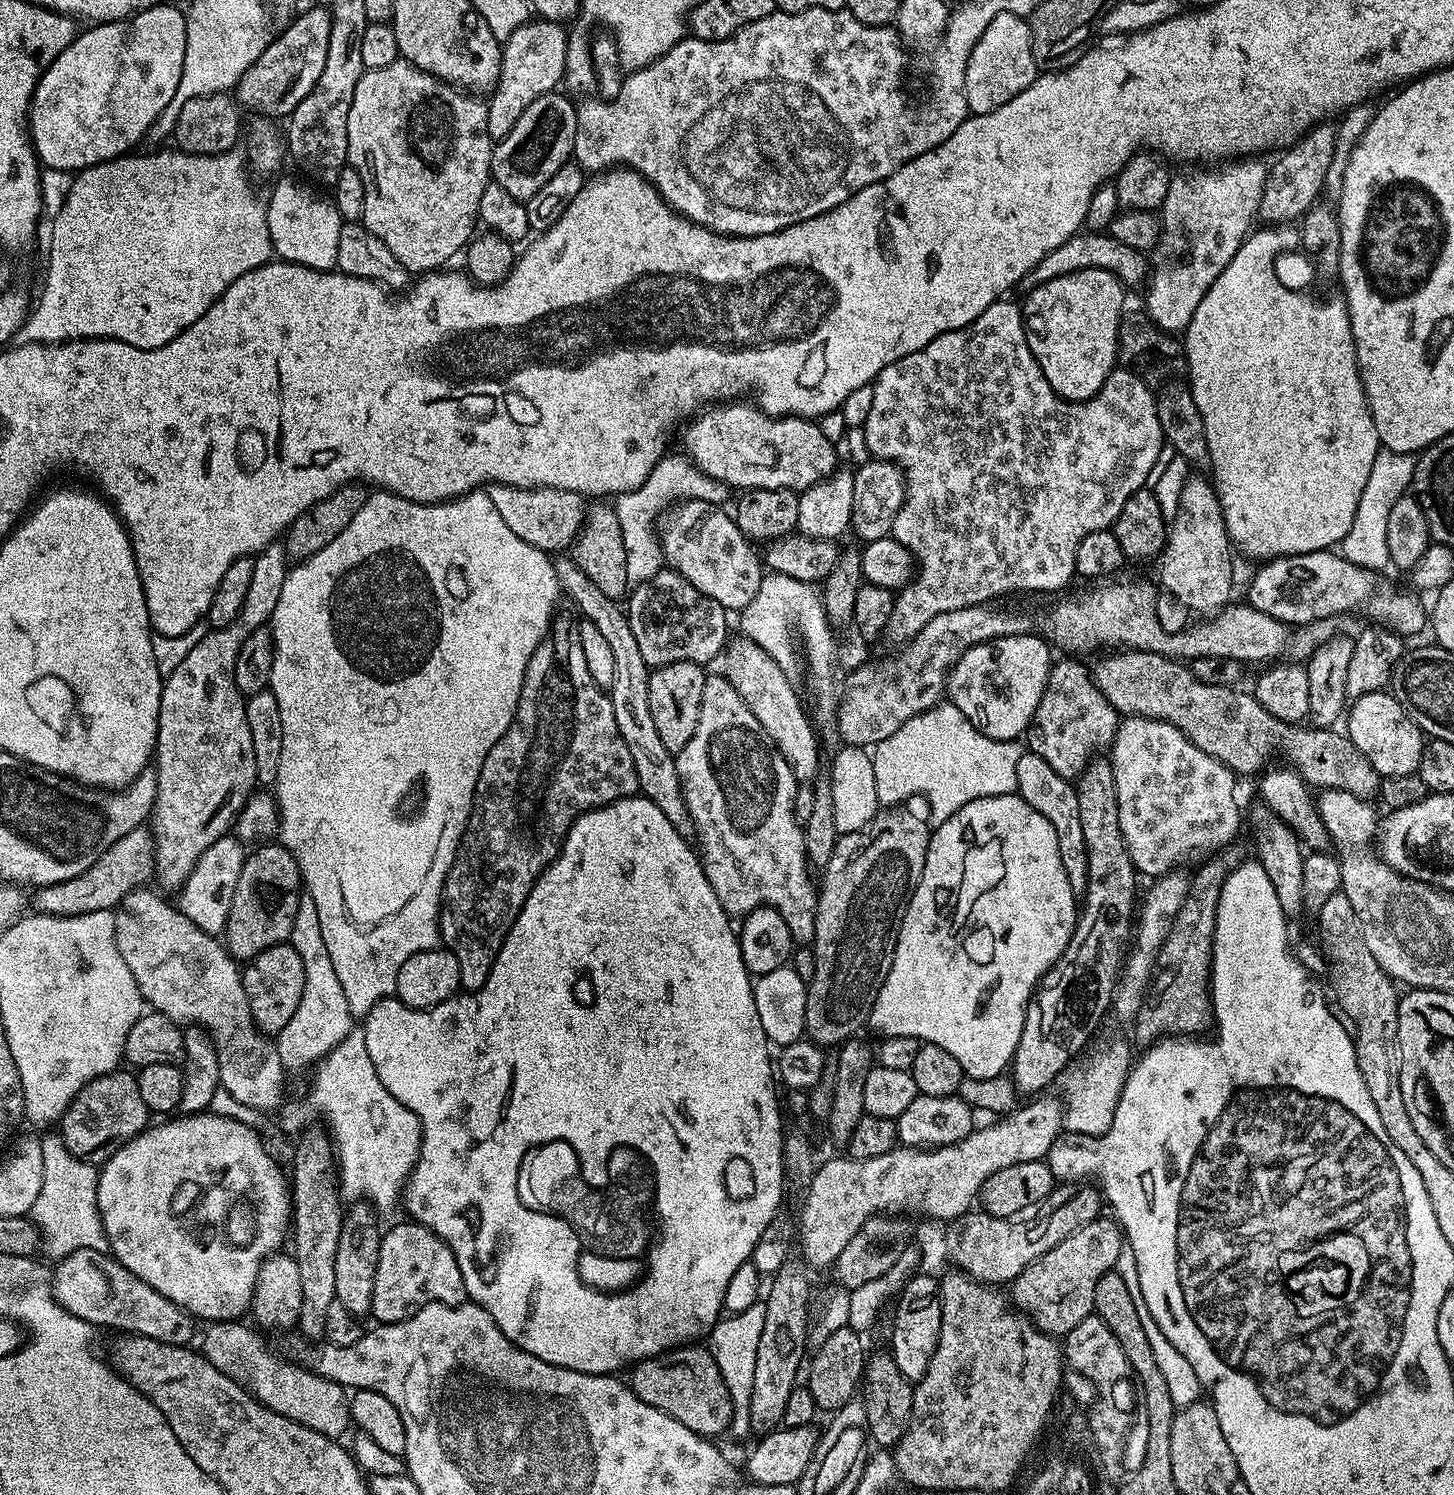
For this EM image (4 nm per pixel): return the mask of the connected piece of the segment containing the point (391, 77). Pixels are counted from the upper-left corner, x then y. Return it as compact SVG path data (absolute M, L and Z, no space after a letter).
M397 58L390 66L367 69L362 74L358 87L354 90L354 102L350 102L350 118L346 118L346 138L348 139L348 164L354 170L358 170L358 174L362 178L362 186L366 190L362 223L375 236L382 238L382 242L386 242L386 250L390 250L390 254L394 254L394 258L398 258L400 265L408 269L409 273L427 274L447 265L444 263L460 247L461 251L473 239L472 227L477 227L478 224L482 190L486 190L492 175L494 141L488 132L487 114L488 105L479 95L461 90L454 84L448 84L445 80L439 80L437 76L423 72L403 58Z

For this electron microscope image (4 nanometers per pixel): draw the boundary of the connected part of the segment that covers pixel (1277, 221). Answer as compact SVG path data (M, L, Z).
M1332 122L1318 124L1315 128L1308 129L1295 144L1283 149L1276 161L1271 161L1258 213L1265 225L1291 225L1299 221L1321 199L1324 179L1334 155L1336 129L1337 125Z

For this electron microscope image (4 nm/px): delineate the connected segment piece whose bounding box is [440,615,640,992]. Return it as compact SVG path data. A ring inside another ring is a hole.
M557 615L551 631L530 658L512 725L498 738L490 754L486 754L486 762L482 762L468 825L452 868L444 879L440 938L443 947L458 958L460 987L464 992L477 992L486 978L490 978L490 970L498 958L498 950L502 950L502 942L506 942L510 926L514 926L540 875L560 853L572 823L582 814L639 792L634 758L630 758L630 750L626 742L622 742L622 734L618 734L609 693L596 685L586 667L580 625L575 619Z

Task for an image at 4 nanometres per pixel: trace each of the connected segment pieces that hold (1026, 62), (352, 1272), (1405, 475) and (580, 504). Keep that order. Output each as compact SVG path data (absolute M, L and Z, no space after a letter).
M998 14L986 34L978 38L966 66L966 102L969 113L981 116L998 106L1006 106L1010 98L1022 94L1030 82L1038 75L1038 66L1032 53L1032 35L1028 29L1028 20L1014 14Z
M355 1201L344 1216L342 1234L338 1238L338 1253L334 1260L336 1299L352 1316L362 1318L371 1313L374 1278L377 1277L378 1253L382 1230L376 1222L377 1213L367 1201Z
M1382 450L1374 458L1374 467L1370 470L1370 478L1366 478L1366 487L1362 490L1362 498L1358 498L1358 510L1354 510L1354 522L1338 545L1340 555L1349 558L1364 558L1360 556L1381 556L1387 557L1386 550L1386 521L1390 518L1390 510L1398 498L1402 498L1412 487L1414 470L1416 469L1417 457L1411 452L1390 452Z
M489 484L486 491L490 502L502 514L506 526L531 548L549 554L560 554L571 549L584 524L586 500L576 492L557 488L519 488L509 484Z

